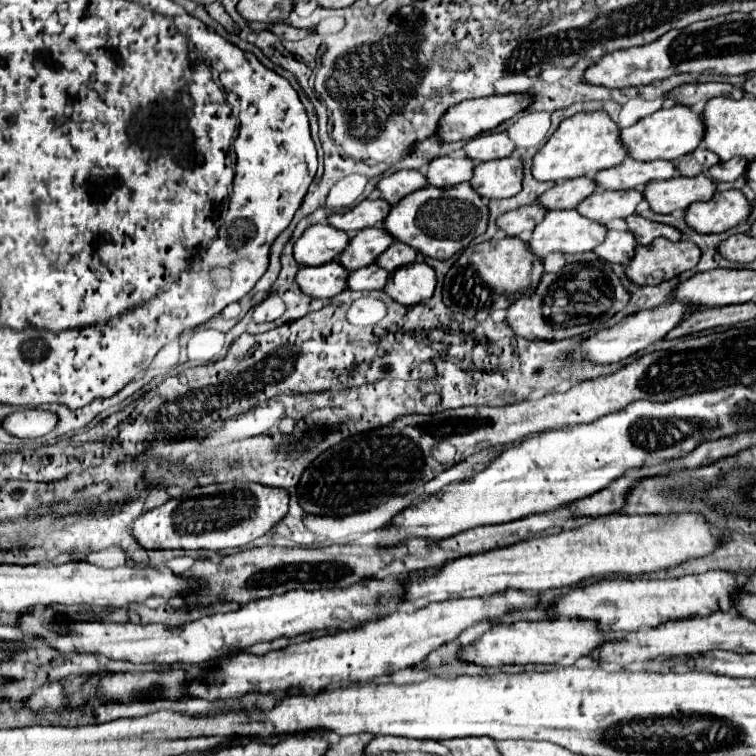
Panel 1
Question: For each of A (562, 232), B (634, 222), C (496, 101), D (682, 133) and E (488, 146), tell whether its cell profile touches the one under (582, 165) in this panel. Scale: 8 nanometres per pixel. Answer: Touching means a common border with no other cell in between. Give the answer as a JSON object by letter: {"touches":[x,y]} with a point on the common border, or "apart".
{"A":"apart","B":"apart","C":"apart","D":{"touches":[623,143]},"E":"apart"}

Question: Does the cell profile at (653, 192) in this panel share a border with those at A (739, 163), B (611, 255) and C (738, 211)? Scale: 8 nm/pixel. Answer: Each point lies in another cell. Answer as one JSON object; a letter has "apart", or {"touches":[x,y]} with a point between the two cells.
{"A":{"touches":[711,177]},"B":"apart","C":{"touches":[700,201]}}

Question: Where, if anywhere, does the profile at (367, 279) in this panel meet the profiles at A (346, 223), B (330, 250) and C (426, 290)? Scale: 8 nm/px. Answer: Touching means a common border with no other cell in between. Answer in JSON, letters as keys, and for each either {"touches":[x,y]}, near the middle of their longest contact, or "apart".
{"A":"apart","B":"apart","C":{"touches":[387,280]}}

